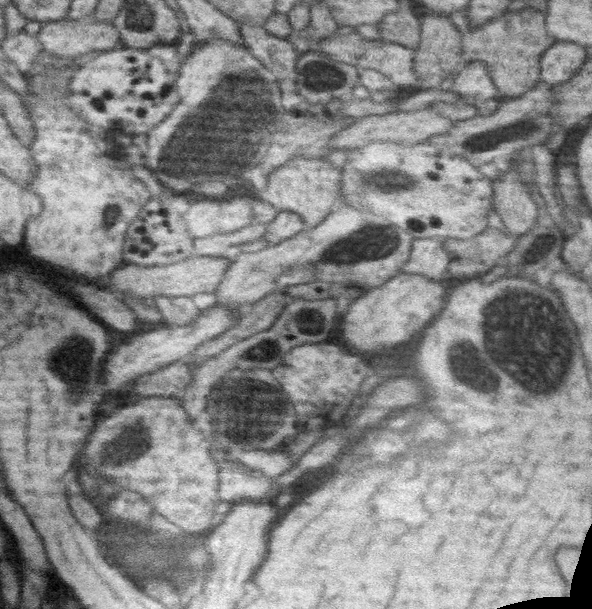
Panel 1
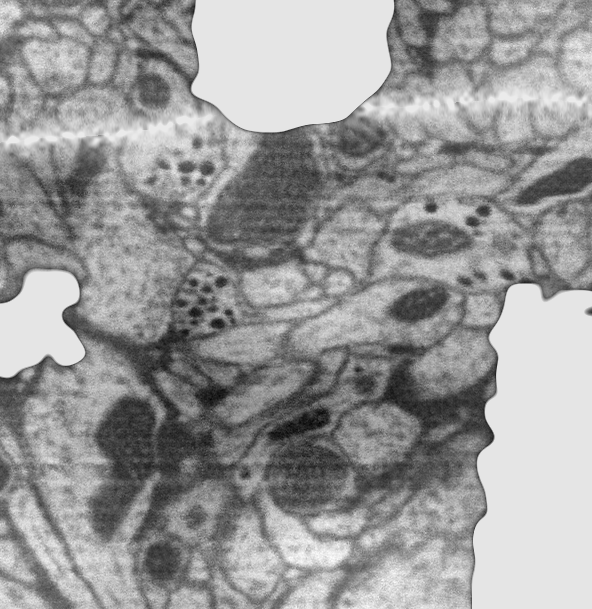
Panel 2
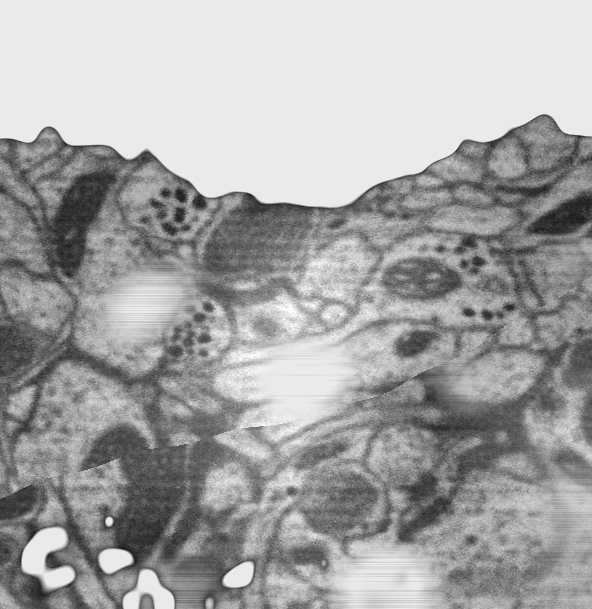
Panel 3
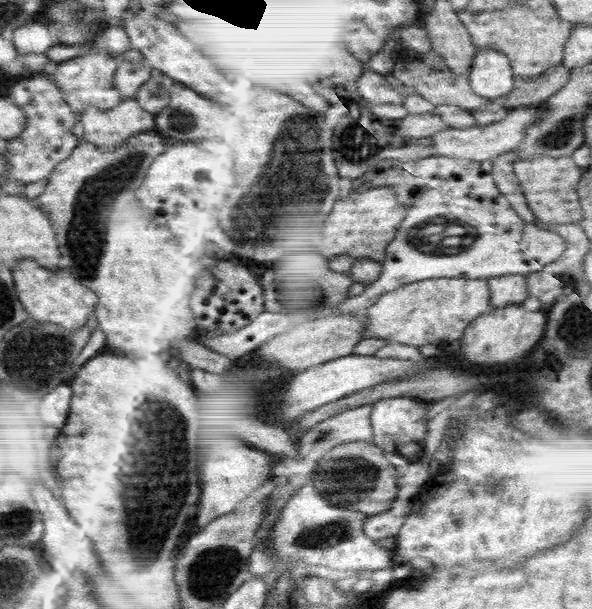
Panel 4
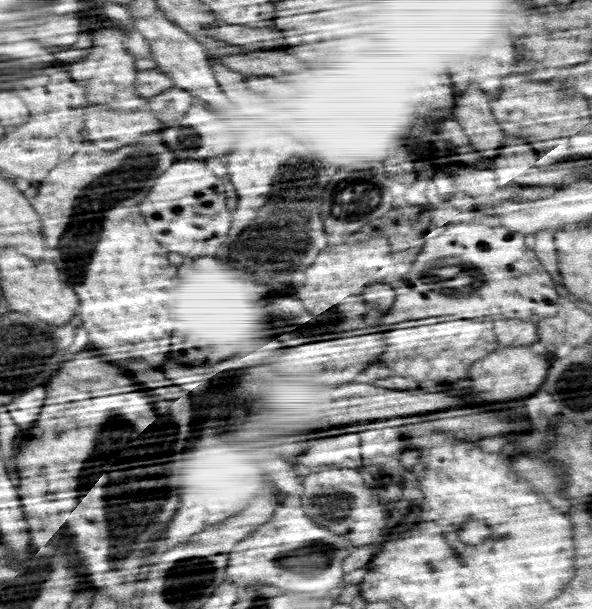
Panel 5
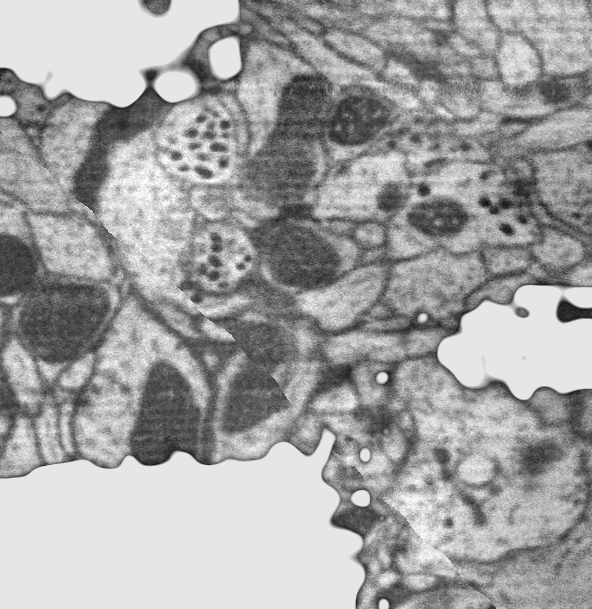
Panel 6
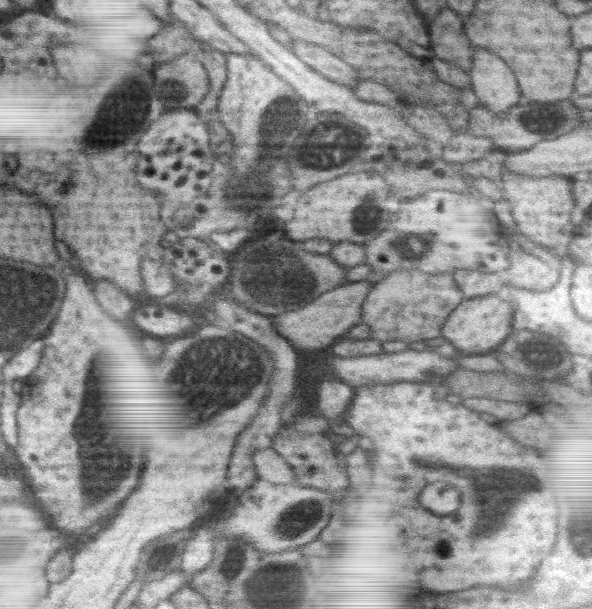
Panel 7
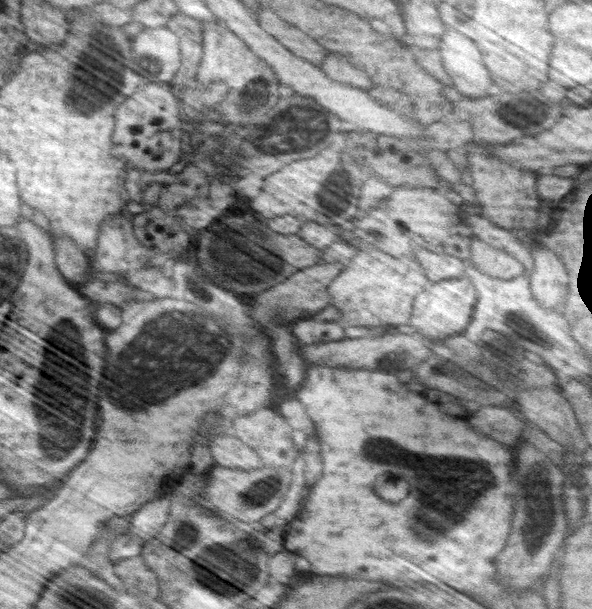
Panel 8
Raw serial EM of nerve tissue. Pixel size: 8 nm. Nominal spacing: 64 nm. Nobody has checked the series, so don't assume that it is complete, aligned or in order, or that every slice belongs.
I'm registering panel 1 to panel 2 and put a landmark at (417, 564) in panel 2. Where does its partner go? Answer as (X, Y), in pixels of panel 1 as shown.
(353, 505)

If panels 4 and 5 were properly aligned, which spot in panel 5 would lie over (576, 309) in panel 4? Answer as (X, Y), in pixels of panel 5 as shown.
(578, 366)

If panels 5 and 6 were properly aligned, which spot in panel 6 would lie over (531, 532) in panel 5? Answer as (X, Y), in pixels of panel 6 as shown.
(534, 464)

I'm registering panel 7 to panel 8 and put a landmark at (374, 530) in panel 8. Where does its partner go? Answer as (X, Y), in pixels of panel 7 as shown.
(424, 542)

